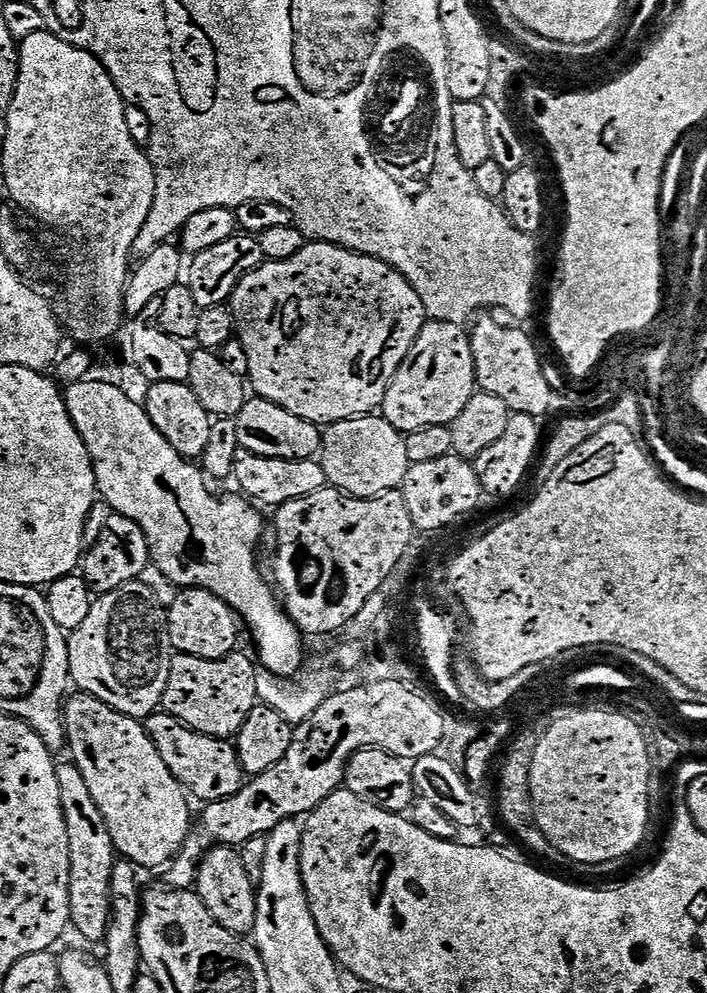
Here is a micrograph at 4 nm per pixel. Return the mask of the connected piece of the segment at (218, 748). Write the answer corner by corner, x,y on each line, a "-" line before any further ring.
163,710
153,712
146,721
146,727
158,754
162,754
162,762
166,762
170,774
174,774
189,797
197,796
200,802
211,802
230,798
244,787
246,773
240,764
235,743
215,740
213,736
196,732

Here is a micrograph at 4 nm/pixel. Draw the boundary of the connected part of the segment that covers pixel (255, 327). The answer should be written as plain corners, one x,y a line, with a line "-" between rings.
319,242
305,243
304,249
294,254
294,258
269,260
250,274
246,274
246,278
242,278
240,285
232,291
230,307
234,328
238,333
238,344
240,340
241,346
244,347
244,356
248,359
246,376
254,392
256,387
255,395
259,399
269,400
290,410
290,414
298,414
298,418
306,418
306,422
314,422
321,426
373,415
383,405
384,396
392,384
392,379
398,374
402,362
410,354
418,334
426,323
422,300
398,270
373,256
363,256
361,252
351,252
349,248
339,248
336,244

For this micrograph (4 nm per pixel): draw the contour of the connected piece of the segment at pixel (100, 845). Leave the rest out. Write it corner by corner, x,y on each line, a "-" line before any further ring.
71,762
57,763
58,790
62,810
66,818
66,834
70,838
70,921
71,927
84,940
96,944
108,934
108,919
112,916
110,906
110,874
114,870
118,853
110,838
106,818
98,810
98,802
90,795
90,786
82,778
82,770

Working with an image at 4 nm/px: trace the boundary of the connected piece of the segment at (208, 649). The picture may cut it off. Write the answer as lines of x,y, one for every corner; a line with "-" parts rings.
186,588
175,593
176,601
167,605
170,642
179,655
221,660
233,655
236,635
241,625
232,607
213,592
201,588

